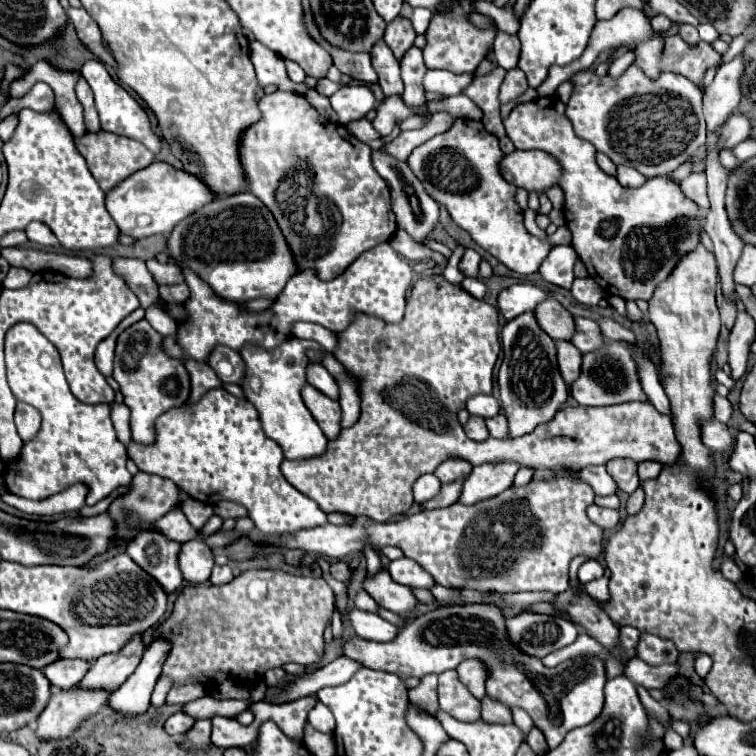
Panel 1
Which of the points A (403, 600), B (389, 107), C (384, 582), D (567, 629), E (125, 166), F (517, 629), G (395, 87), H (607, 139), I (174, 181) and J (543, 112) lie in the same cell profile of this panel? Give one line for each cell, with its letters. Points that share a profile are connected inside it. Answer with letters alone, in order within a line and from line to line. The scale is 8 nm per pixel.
A C
B
D F
E
G
H
I
J

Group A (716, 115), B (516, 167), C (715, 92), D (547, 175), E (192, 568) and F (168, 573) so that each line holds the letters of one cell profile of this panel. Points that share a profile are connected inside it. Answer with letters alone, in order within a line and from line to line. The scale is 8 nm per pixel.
A C
B D
E
F

